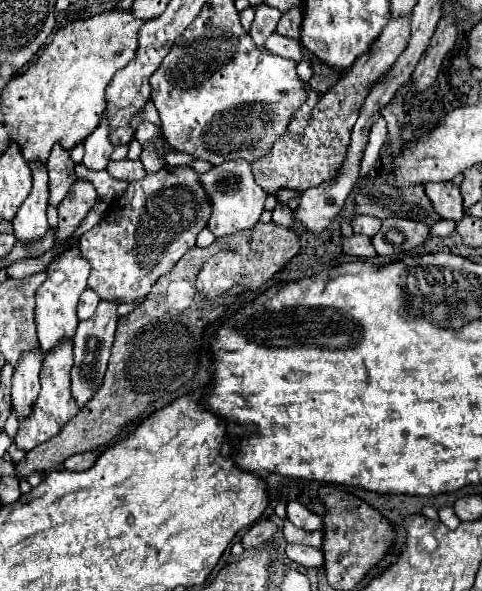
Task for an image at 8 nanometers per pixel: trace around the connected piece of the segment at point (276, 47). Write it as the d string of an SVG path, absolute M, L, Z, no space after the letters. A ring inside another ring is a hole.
M272 34L268 40L266 40L266 48L278 56L284 56L284 58L290 58L294 60L296 64L302 62L302 46L300 42L296 40L286 40L282 36L276 36Z

